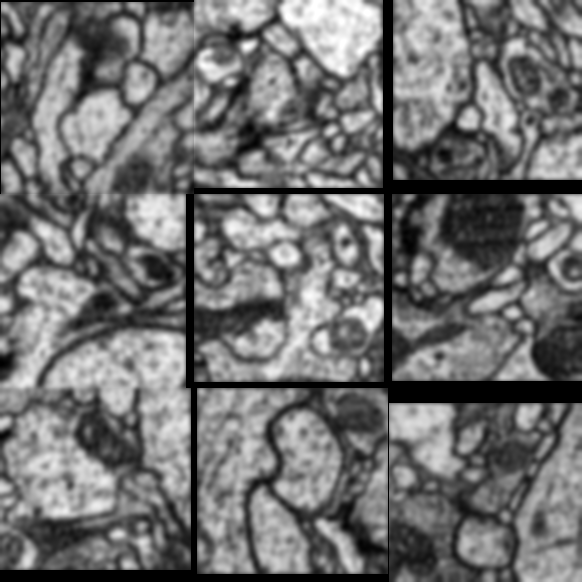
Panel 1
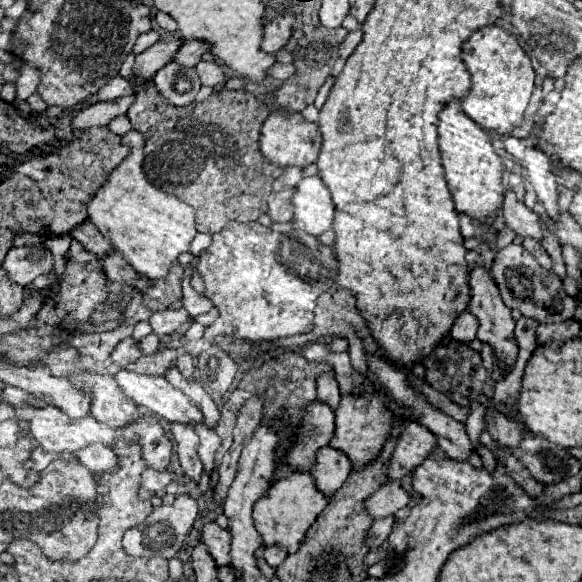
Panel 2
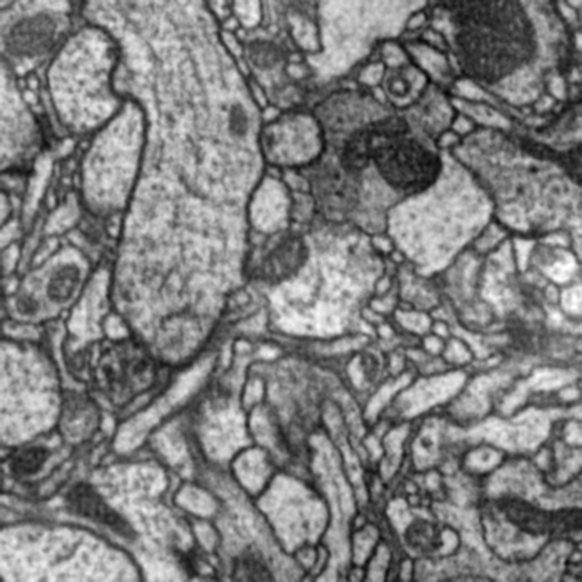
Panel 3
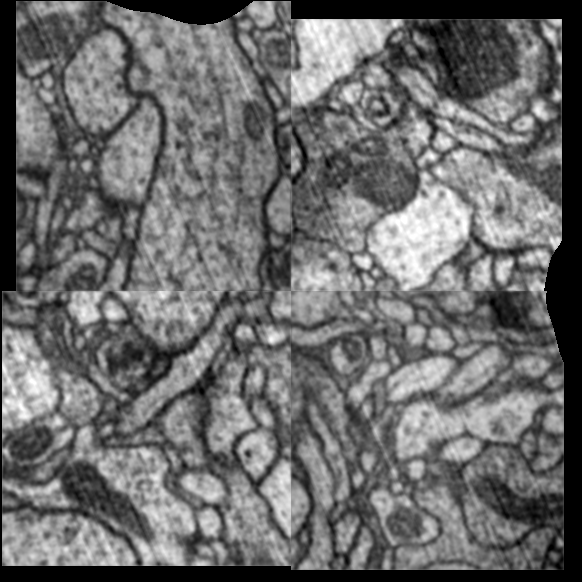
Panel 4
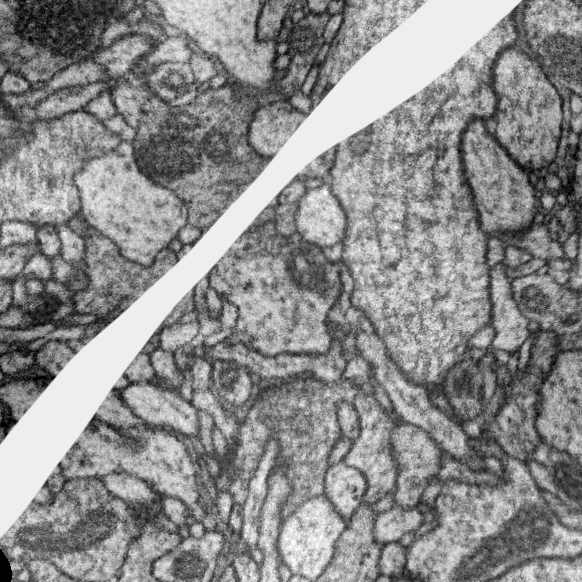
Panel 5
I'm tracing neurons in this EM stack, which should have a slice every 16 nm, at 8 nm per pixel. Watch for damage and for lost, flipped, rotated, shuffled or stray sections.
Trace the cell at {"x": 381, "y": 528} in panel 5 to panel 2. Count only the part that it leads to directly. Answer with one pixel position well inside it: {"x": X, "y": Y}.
{"x": 392, "y": 498}

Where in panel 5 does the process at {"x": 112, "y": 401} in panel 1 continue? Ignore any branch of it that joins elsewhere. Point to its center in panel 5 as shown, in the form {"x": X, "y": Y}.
{"x": 319, "y": 220}

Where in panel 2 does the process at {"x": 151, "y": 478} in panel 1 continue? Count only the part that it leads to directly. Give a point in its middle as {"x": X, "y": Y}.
{"x": 345, "y": 298}

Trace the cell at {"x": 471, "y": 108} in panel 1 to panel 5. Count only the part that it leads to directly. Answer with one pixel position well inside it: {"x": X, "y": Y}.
{"x": 482, "y": 339}

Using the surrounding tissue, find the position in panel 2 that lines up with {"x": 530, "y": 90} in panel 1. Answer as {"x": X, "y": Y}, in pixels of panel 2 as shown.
{"x": 525, "y": 298}

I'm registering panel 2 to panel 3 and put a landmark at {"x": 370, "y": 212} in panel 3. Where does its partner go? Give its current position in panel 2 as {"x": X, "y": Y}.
{"x": 211, "y": 212}

